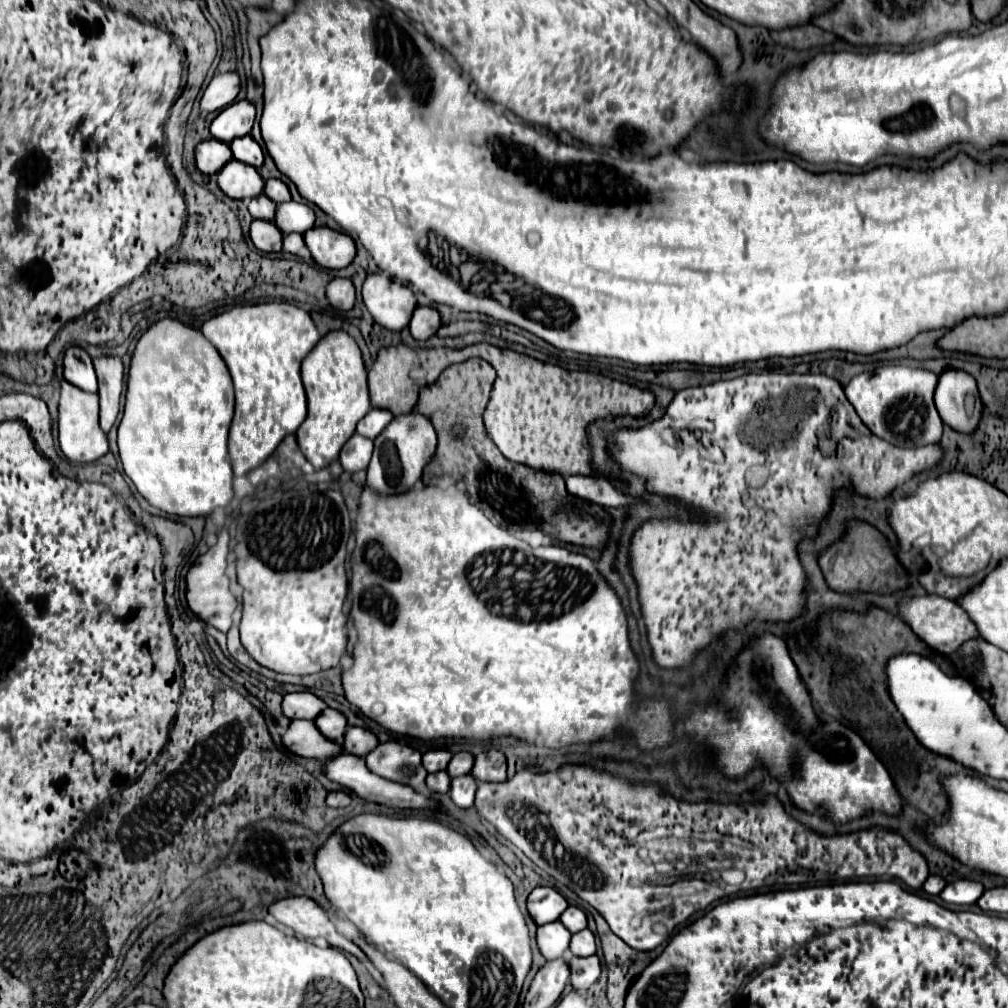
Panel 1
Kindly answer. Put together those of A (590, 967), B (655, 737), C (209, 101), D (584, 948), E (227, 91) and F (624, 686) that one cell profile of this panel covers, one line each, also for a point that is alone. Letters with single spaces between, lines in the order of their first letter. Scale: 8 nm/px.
A
B F
C E
D

